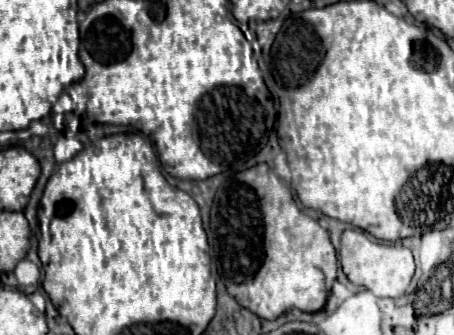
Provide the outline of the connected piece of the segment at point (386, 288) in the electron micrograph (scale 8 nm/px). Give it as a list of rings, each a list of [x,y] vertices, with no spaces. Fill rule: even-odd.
[[[352,228],[344,230],[340,246],[340,264],[344,274],[352,284],[366,286],[370,292],[374,292],[380,298],[402,296],[414,276],[414,258],[408,248],[399,244],[400,241],[386,242],[372,236],[370,240],[362,230],[352,230]]]

